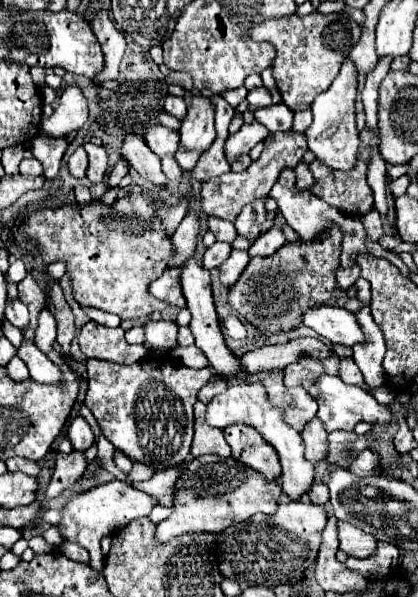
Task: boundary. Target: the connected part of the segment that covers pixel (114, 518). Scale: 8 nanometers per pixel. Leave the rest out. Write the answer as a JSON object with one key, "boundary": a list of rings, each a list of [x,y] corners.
{"boundary":[[[114,479],[110,483],[104,483],[104,485],[96,487],[96,489],[90,489],[86,493],[74,495],[64,505],[64,509],[60,511],[62,513],[62,521],[60,521],[58,527],[60,527],[60,531],[62,531],[66,541],[78,543],[84,549],[88,549],[88,553],[90,553],[90,567],[94,567],[94,571],[102,571],[104,569],[104,557],[102,557],[102,551],[100,551],[102,537],[112,535],[114,531],[118,531],[120,527],[124,527],[132,519],[148,517],[150,511],[156,505],[158,503],[154,503],[152,495],[146,495],[146,493],[142,493],[142,491],[138,491],[138,489],[130,487],[130,485]]]}

